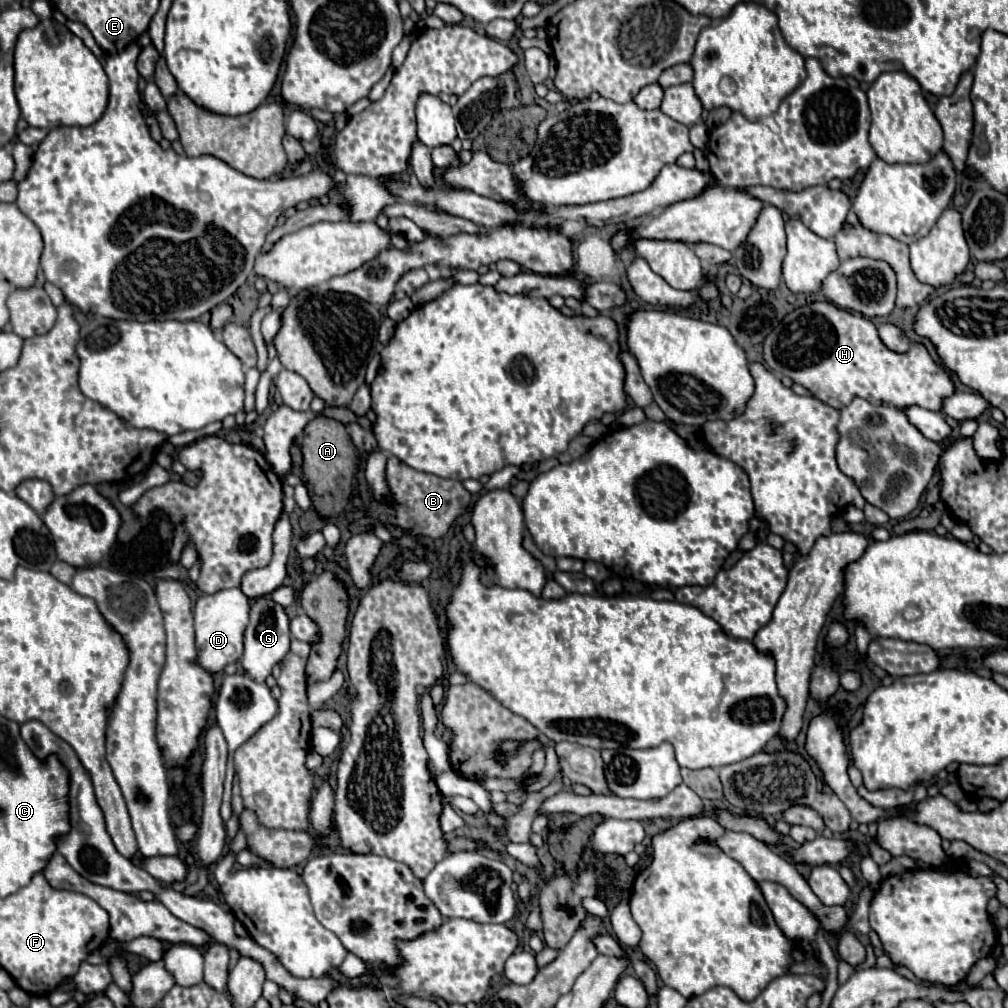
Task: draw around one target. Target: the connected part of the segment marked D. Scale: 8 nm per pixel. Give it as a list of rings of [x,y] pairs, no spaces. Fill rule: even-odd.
[[[239,588],[219,590],[211,596],[199,596],[193,608],[195,616],[195,644],[197,644],[197,664],[207,674],[223,672],[227,664],[233,664],[243,654],[243,632],[249,624],[249,600]]]

